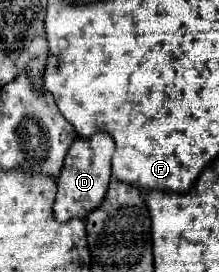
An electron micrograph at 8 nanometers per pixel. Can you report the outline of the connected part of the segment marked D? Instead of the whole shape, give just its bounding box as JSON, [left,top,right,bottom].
[55,132,115,222]

